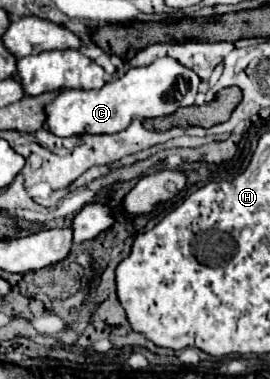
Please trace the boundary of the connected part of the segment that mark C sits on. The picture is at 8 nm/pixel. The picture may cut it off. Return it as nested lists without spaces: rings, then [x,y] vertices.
[[[159,58],[151,66],[131,68],[123,78],[107,82],[101,90],[63,90],[45,108],[45,126],[51,134],[67,138],[79,134],[115,134],[125,130],[135,118],[171,116],[175,110],[191,106],[201,80],[173,58]]]

